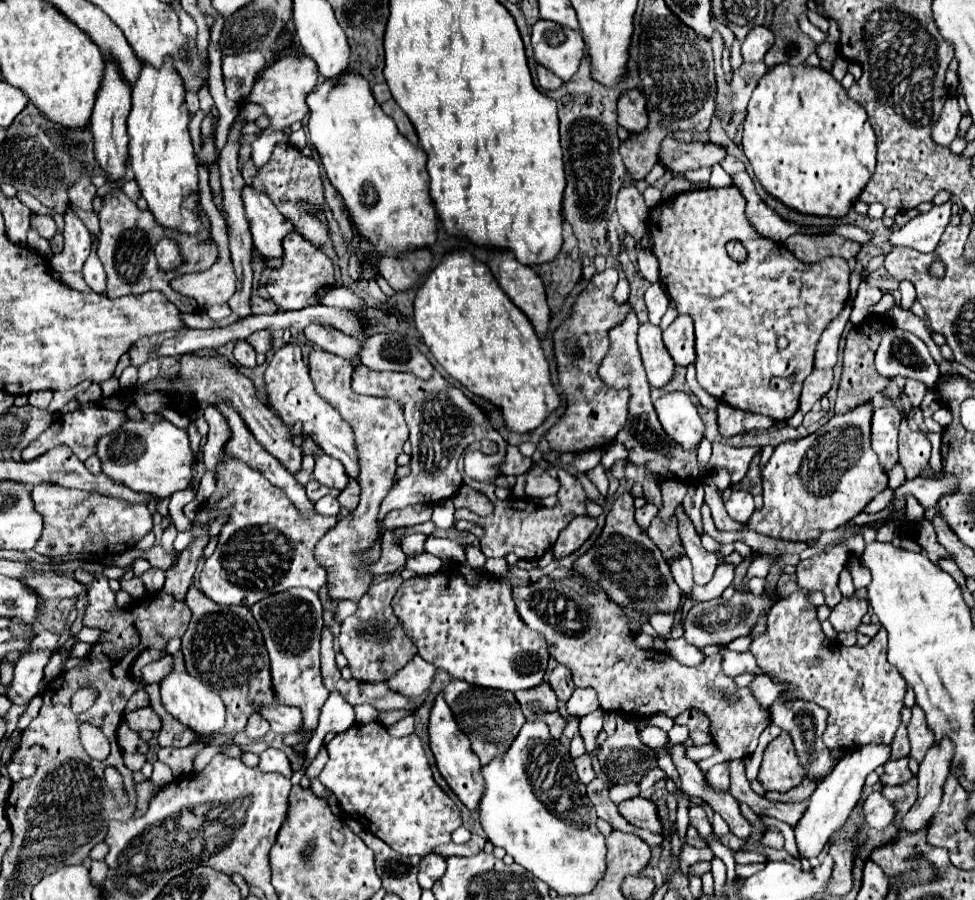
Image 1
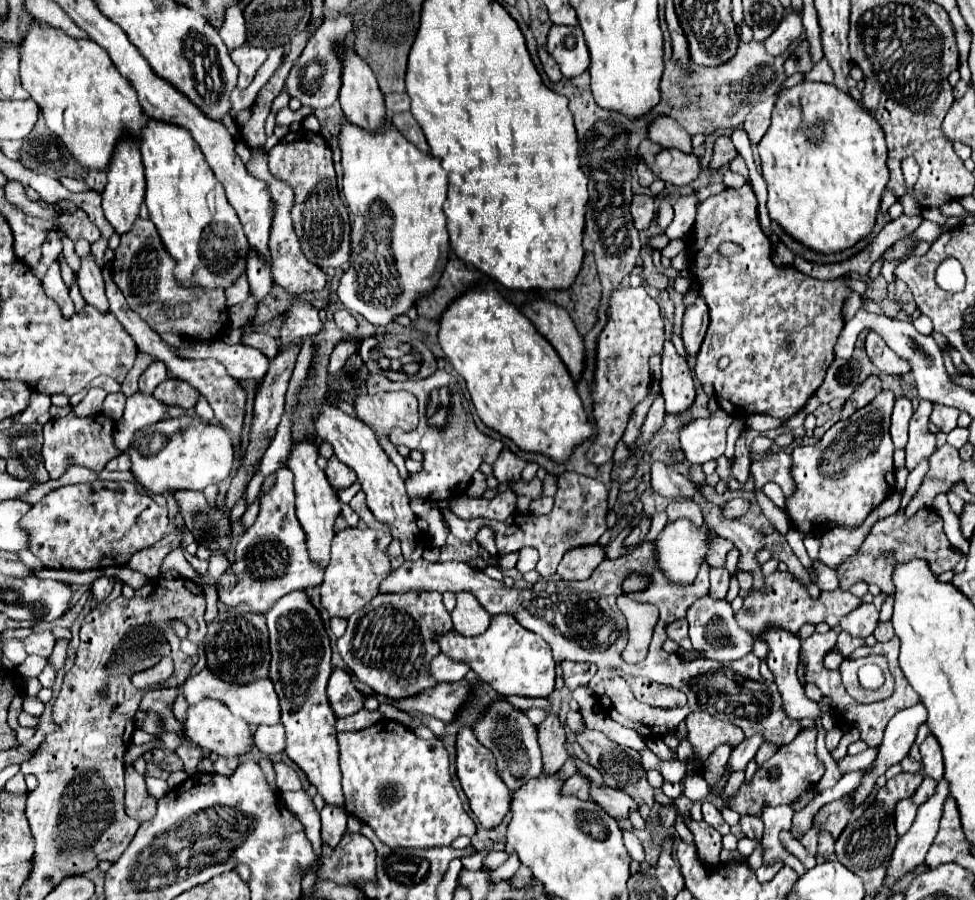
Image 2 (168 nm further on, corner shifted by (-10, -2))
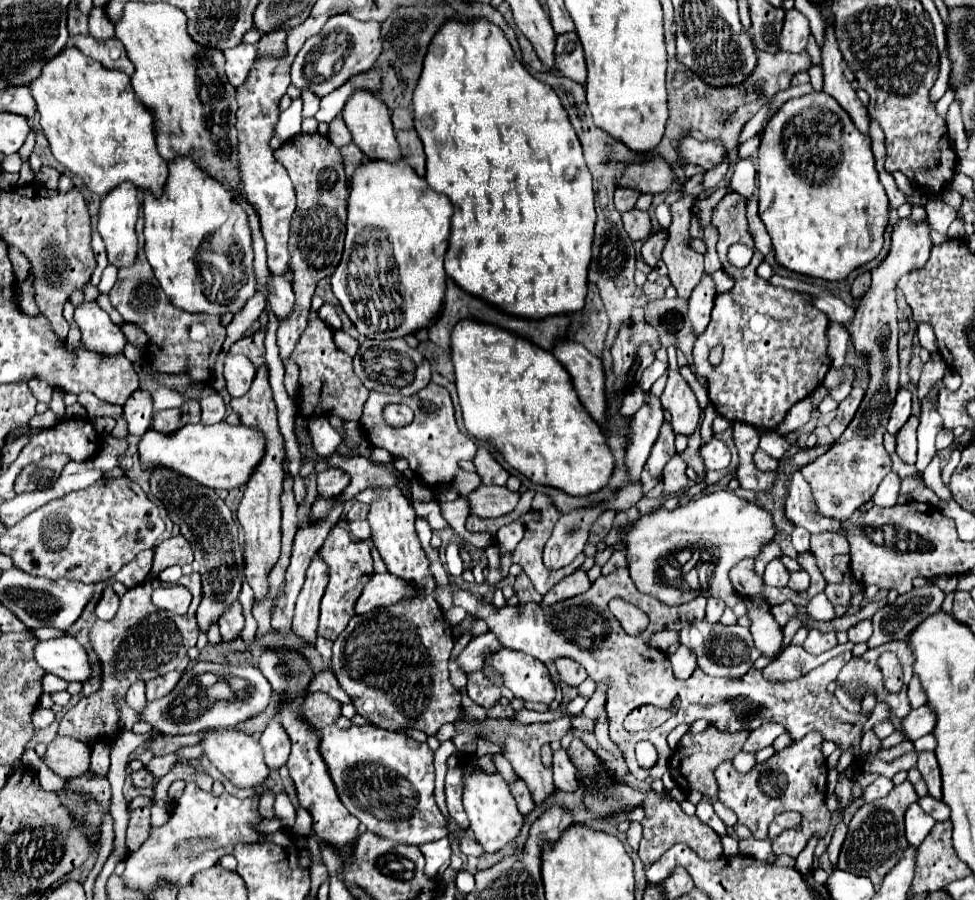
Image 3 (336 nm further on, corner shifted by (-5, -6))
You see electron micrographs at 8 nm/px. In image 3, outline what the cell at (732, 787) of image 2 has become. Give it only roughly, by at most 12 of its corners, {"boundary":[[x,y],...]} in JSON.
{"boundary":[[743,753],[735,757],[733,763],[739,773],[755,765],[755,755]]}

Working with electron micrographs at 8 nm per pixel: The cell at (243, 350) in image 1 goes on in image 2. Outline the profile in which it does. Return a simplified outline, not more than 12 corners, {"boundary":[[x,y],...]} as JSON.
{"boundary":[[204,341],[178,357],[220,359],[228,375],[262,379],[268,359],[248,345]]}

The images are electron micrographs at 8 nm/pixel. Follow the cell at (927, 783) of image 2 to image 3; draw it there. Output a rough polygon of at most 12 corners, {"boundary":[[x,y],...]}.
{"boundary":[[931,795],[919,803],[935,821],[949,819],[949,807]]}

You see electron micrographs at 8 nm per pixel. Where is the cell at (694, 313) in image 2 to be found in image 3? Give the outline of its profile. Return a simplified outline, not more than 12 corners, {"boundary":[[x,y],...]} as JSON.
{"boundary":[[709,275],[689,297],[689,321],[699,335],[709,323],[715,283]]}

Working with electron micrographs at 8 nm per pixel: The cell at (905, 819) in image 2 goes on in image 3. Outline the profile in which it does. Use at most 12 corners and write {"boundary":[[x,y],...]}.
{"boundary":[[917,803],[905,813],[905,837],[919,845],[935,821]]}

